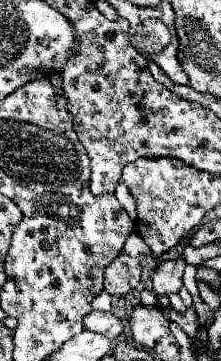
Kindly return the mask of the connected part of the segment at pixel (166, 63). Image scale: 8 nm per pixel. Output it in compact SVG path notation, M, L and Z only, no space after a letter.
M171 28L171 42L169 46L165 46L159 54L155 56L149 56L175 84L189 84L189 78L187 74L181 70L181 64L177 60L177 46L179 46L179 40L177 40L177 34L175 34L175 28Z

